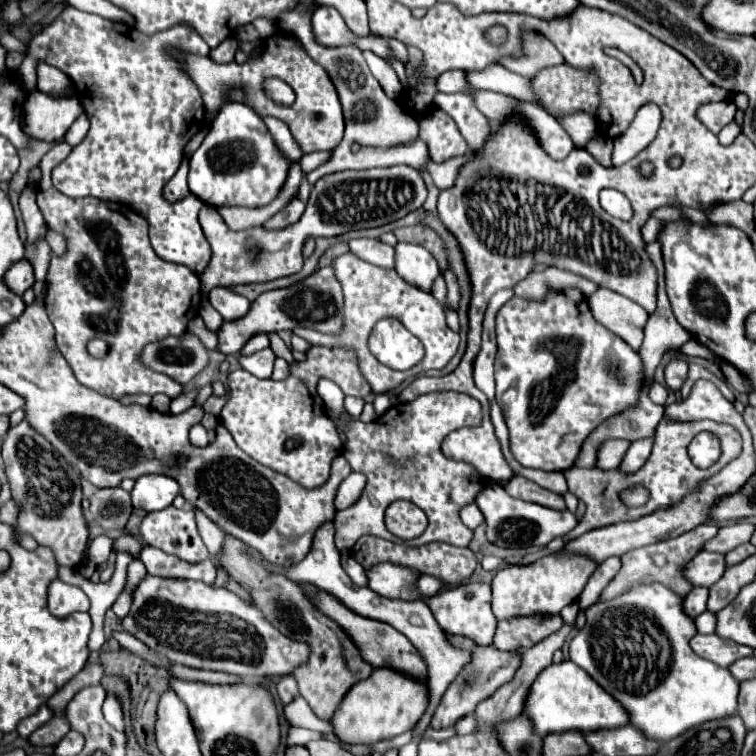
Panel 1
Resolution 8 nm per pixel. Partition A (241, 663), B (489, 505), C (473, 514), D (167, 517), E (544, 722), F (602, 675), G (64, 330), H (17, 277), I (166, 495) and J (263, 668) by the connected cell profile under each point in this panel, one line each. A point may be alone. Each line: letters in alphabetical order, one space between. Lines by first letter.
A J
B
C
D
E
F
G
H
I

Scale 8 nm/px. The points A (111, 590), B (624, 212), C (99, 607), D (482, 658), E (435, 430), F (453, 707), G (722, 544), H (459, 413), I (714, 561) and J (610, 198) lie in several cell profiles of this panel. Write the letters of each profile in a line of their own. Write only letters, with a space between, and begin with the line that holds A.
A C
B J
D F
E H
G
I

